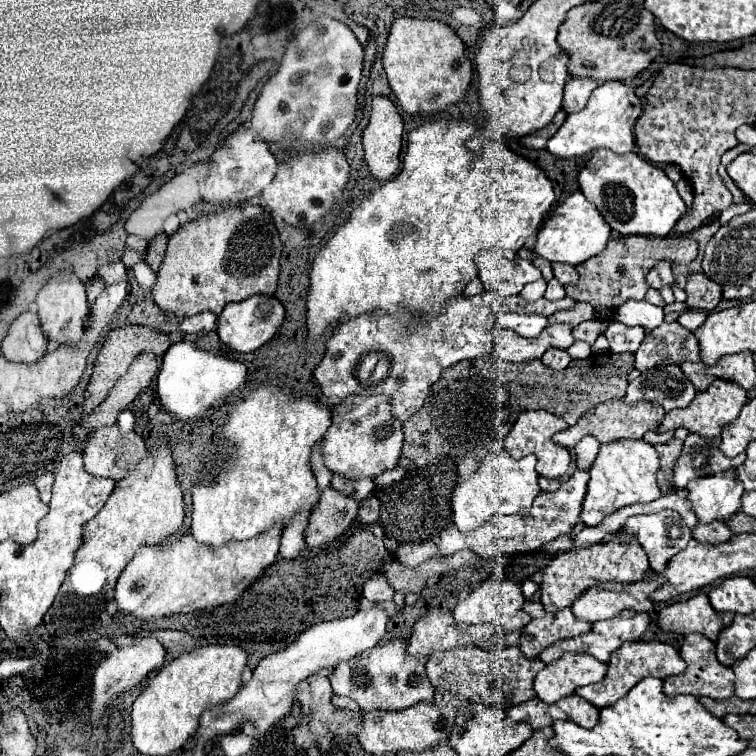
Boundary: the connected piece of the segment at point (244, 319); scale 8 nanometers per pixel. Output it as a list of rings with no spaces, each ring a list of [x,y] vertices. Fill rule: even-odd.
[[[252,296],[242,302],[230,302],[218,316],[218,336],[220,340],[236,352],[254,352],[266,344],[280,328],[284,320],[284,308],[274,296]]]

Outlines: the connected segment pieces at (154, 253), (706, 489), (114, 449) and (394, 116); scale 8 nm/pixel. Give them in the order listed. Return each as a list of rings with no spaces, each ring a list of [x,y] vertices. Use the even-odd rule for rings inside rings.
[[[162,232],[160,236],[156,236],[156,238],[152,238],[150,244],[148,244],[148,250],[146,250],[146,262],[150,264],[150,268],[152,268],[154,272],[158,270],[162,258],[164,258],[166,244],[168,244],[168,234],[164,234],[164,232]]]
[[[726,470],[690,480],[686,492],[696,518],[702,524],[708,524],[712,520],[728,520],[740,510],[744,486],[736,480],[736,470]]]
[[[118,424],[98,428],[84,448],[84,468],[94,476],[122,480],[146,454],[146,444],[134,430],[122,434]]]
[[[374,96],[370,108],[370,120],[362,134],[364,160],[372,176],[388,180],[400,168],[404,124],[394,102],[386,96]]]

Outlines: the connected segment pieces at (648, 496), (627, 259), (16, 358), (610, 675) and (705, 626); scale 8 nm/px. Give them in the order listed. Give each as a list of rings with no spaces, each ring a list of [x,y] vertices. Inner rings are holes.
[[[614,440],[600,446],[598,458],[590,468],[588,490],[582,502],[580,520],[588,526],[596,526],[604,516],[616,512],[622,506],[634,502],[652,502],[660,496],[660,488],[656,484],[658,472],[658,452],[646,440]]]
[[[612,236],[606,250],[580,266],[576,270],[580,272],[580,280],[572,286],[566,286],[566,294],[576,298],[578,302],[590,302],[592,306],[608,306],[618,308],[626,300],[642,300],[648,284],[646,284],[646,272],[658,262],[678,262],[678,264],[690,264],[698,256],[698,242],[688,236]]]
[[[22,312],[10,326],[4,342],[2,354],[10,362],[32,364],[46,354],[48,338],[42,334],[40,318],[36,312]]]
[[[644,640],[628,642],[628,644],[620,646],[612,654],[612,658],[608,662],[608,672],[606,672],[604,680],[596,682],[596,684],[588,684],[588,686],[576,688],[576,694],[582,696],[584,700],[592,702],[596,708],[604,708],[604,706],[610,706],[616,700],[620,700],[638,680],[642,680],[646,676],[666,678],[666,676],[684,672],[684,668],[686,668],[684,660],[680,658],[678,650],[674,646],[670,646],[670,644],[664,644],[664,642],[644,642]]]
[[[696,594],[686,602],[676,602],[658,612],[658,624],[662,630],[678,634],[704,634],[716,640],[718,632],[732,622],[732,612],[714,612],[706,594]]]

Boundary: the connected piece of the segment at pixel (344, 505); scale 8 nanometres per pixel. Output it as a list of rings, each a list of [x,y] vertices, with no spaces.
[[[326,488],[310,514],[306,546],[316,548],[338,538],[358,516],[358,502],[334,488]]]

